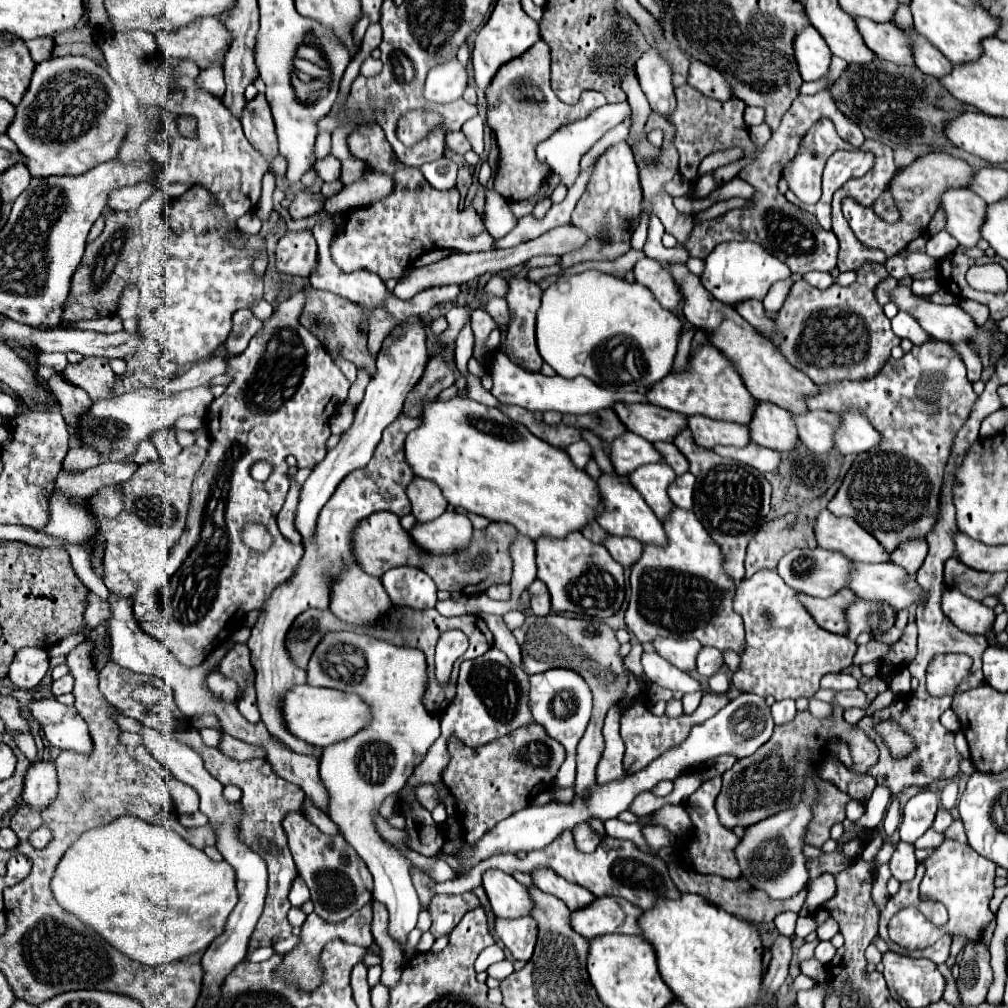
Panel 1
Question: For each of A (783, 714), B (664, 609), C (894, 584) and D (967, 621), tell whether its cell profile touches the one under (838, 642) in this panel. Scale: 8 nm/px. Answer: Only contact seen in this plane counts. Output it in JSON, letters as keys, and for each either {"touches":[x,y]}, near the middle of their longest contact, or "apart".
{"A":{"touches":[785,698]},"B":{"touches":[739,616]},"C":"apart","D":"apart"}

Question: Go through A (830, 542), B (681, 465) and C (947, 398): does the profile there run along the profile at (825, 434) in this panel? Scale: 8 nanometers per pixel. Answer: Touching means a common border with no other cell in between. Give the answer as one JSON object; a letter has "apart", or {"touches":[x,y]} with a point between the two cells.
{"A":"apart","B":"apart","C":{"touches":[823,410]}}

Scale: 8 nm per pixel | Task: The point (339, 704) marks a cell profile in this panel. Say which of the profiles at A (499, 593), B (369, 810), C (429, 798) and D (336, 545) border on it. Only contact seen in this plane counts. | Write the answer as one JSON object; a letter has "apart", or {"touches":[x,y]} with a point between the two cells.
{"A":"apart","B":{"touches":[345,692]},"C":"apart","D":{"touches":[285,725]}}

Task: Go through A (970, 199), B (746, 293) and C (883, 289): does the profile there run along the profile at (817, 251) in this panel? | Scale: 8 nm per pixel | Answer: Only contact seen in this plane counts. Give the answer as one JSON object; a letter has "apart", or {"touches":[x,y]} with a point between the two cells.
{"A":"apart","B":{"touches":[755,242]},"C":"apart"}

